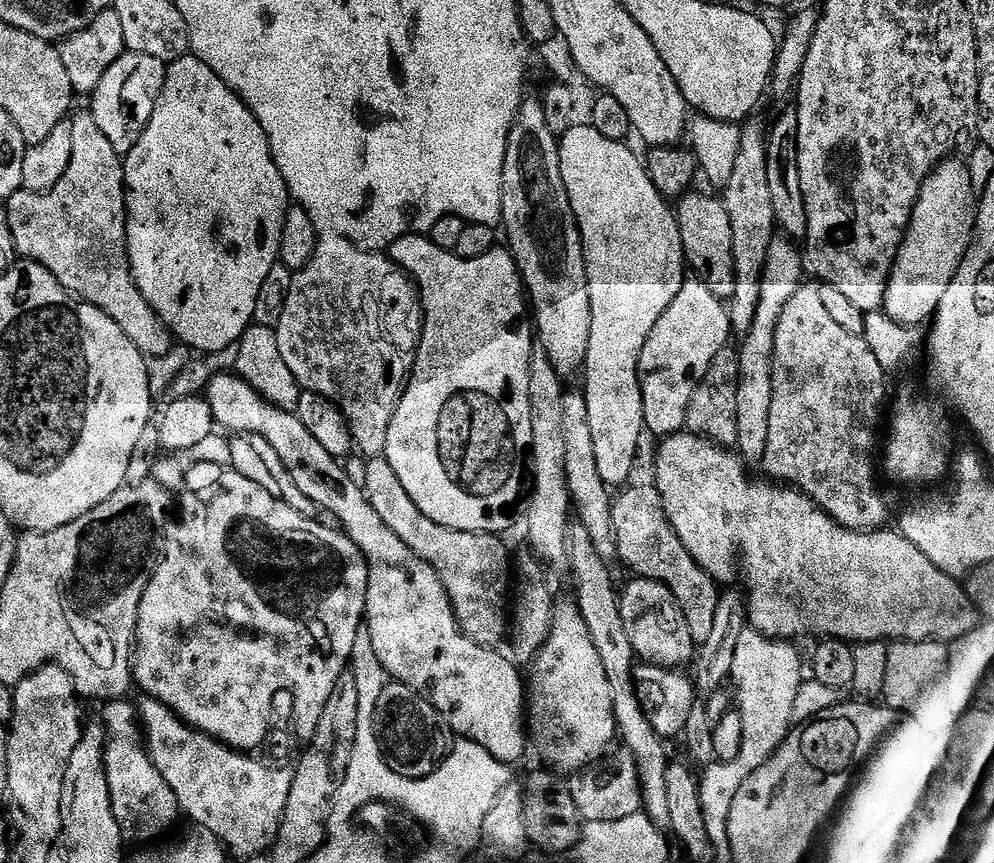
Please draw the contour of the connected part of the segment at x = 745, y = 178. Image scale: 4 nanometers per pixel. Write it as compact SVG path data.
M759 116L749 117L740 132L738 157L734 162L733 176L722 192L726 214L730 217L733 231L733 251L735 268L734 294L728 301L729 316L733 333L747 335L757 313L757 302L761 294L761 274L764 272L766 254L770 242L776 238L776 219L771 201L770 185L767 184L767 123Z

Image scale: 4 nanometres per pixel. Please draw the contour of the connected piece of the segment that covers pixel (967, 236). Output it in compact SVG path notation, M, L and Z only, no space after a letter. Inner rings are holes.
M956 159L944 160L927 176L893 260L882 310L899 324L919 327L924 319L927 321L935 315L942 294L952 288L957 266L971 244L976 193L968 166Z

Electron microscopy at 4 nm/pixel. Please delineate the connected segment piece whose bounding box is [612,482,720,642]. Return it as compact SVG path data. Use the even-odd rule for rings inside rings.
M655 483L635 484L625 487L621 491L625 492L612 501L612 525L619 563L624 563L633 577L665 584L690 626L693 641L704 640L706 634L710 634L710 626L714 626L714 610L720 601L717 581L706 575L698 562L690 558L690 550L682 546L682 538L678 538L674 526L668 521Z

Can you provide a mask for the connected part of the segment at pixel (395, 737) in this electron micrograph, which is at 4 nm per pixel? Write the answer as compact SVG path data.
M390 682L385 686L372 715L372 728L390 770L406 778L417 780L429 776L450 751L450 732L440 711L419 692L405 684Z

